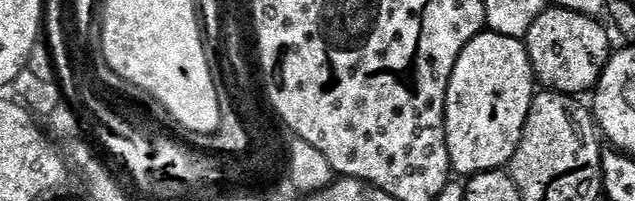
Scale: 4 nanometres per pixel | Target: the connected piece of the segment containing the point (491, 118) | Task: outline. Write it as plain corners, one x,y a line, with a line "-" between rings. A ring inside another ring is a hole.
483,30
473,36
458,55
458,61
446,87
446,145
451,169
457,175
459,172
463,178
476,176
480,172
505,169
516,154
535,95
534,71
526,53
526,45
521,39
502,36
489,30

